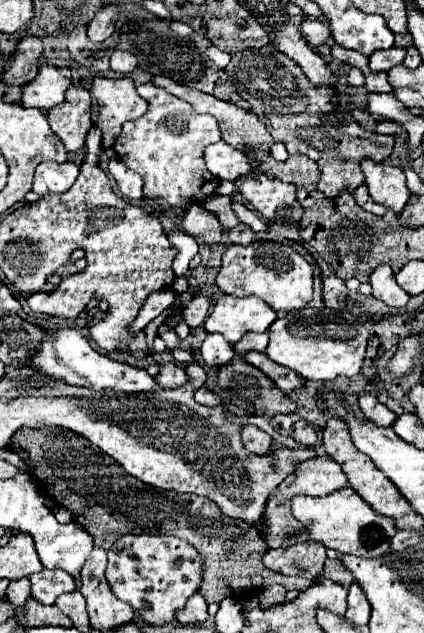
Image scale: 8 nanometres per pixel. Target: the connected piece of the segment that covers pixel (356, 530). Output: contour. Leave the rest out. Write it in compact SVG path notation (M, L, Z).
M343 487L327 497L293 497L293 517L299 519L313 541L323 543L339 553L349 553L365 559L379 559L391 551L391 537L395 535L395 521L375 513L351 487Z

